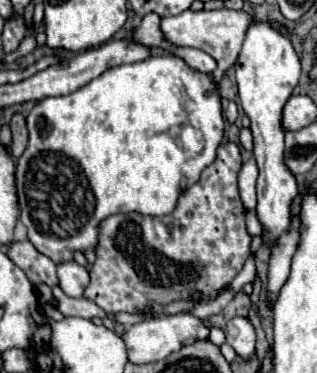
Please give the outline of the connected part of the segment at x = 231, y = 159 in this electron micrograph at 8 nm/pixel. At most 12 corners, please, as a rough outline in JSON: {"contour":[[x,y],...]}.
{"contour":[[222,143],[172,213],[106,217],[84,297],[212,301],[250,255]]}

